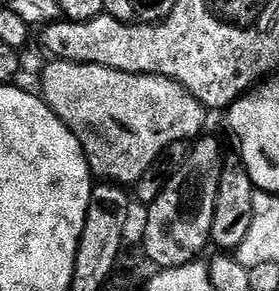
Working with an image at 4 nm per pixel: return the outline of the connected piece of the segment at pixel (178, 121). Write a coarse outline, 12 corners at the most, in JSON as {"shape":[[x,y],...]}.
{"shape":[[52,58],[41,98],[134,185],[208,108],[164,75]]}

